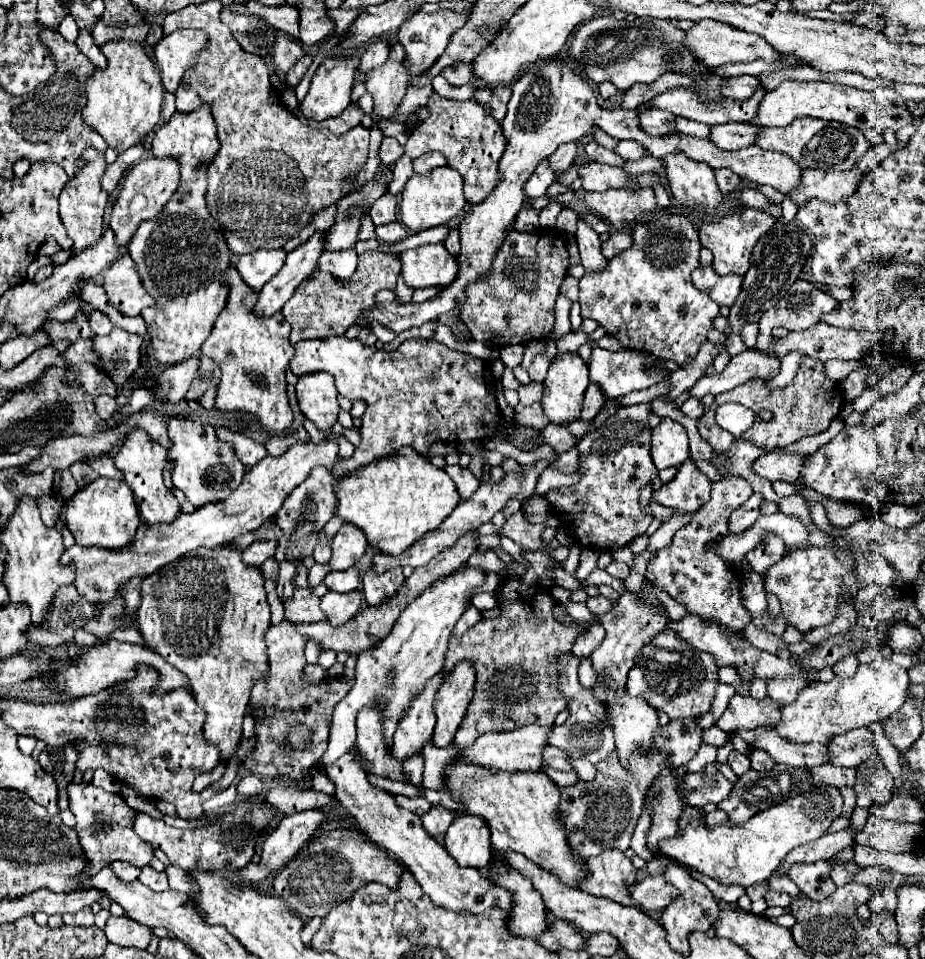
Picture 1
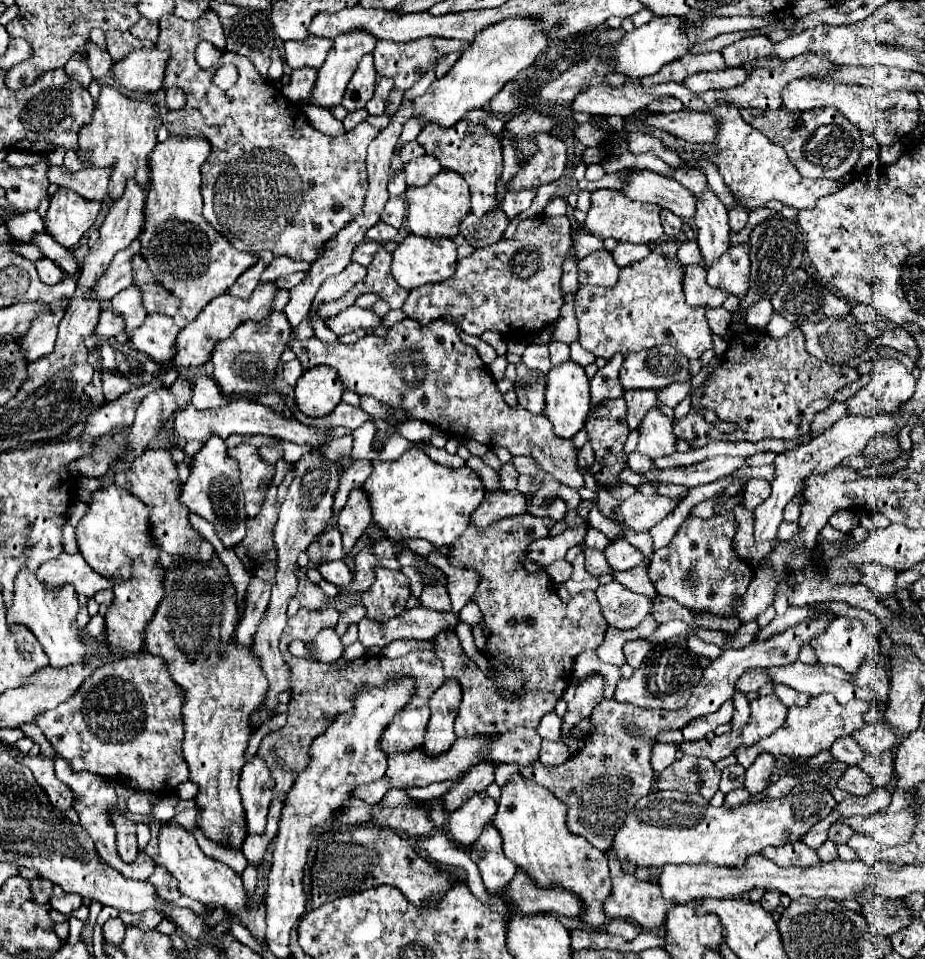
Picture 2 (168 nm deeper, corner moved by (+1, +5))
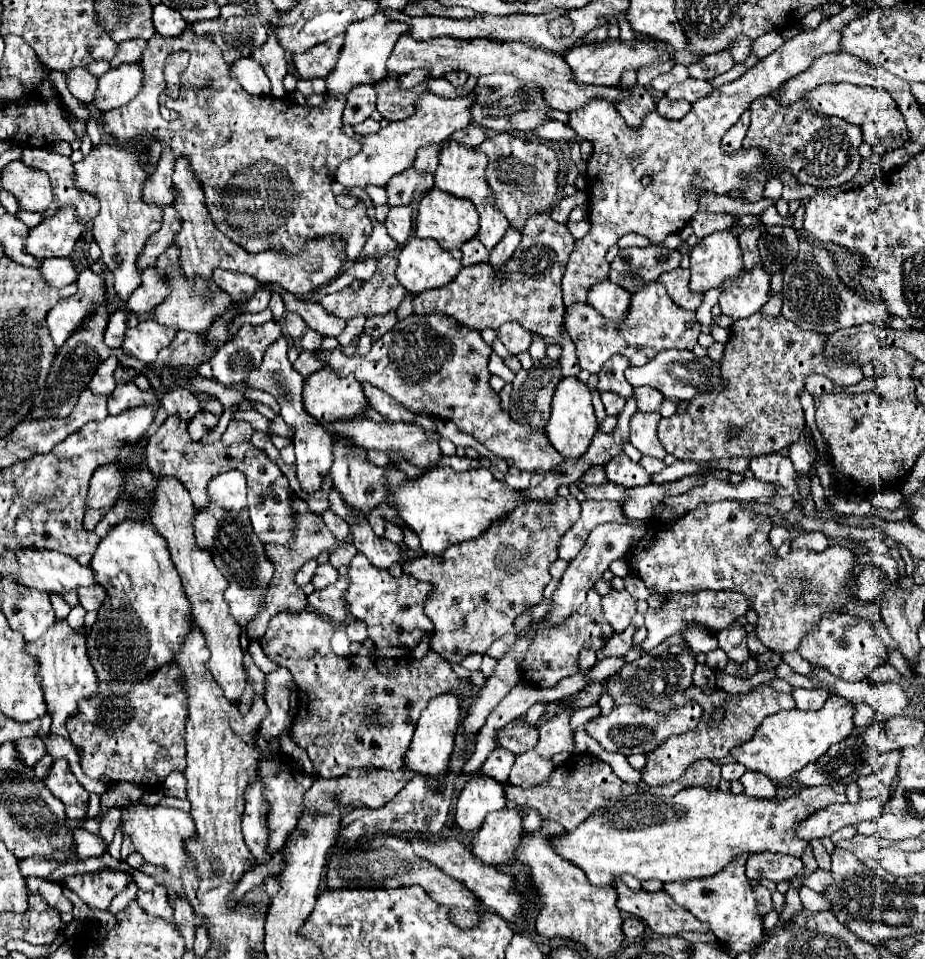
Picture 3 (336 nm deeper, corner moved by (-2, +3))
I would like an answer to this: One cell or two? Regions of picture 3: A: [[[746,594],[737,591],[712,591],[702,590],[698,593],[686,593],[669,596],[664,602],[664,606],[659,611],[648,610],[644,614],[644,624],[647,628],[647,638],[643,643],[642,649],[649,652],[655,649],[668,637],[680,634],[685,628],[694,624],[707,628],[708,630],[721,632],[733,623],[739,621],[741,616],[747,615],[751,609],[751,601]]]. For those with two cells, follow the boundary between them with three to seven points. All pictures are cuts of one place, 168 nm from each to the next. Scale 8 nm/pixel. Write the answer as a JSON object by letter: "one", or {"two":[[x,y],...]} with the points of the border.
{"A":"one"}

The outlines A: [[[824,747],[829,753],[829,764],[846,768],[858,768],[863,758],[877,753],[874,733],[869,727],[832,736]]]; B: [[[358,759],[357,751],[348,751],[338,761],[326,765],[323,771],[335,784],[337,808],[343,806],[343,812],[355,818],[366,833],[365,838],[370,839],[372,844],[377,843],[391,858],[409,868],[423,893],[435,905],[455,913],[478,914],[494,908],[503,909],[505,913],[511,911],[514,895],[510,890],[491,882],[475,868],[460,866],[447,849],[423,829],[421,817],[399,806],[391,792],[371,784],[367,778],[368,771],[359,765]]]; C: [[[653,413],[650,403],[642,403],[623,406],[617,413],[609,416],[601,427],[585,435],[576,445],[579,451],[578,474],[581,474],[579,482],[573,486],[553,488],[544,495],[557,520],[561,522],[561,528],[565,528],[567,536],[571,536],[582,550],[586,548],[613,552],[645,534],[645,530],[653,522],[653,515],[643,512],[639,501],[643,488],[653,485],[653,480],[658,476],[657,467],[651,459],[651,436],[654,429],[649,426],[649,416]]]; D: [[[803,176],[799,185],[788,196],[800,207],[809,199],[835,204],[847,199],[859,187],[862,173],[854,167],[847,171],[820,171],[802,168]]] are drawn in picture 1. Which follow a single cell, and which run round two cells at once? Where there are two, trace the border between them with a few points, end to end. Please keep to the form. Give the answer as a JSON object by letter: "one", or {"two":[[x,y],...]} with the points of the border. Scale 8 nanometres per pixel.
{"A":"one","B":"one","C":"one","D":"one"}

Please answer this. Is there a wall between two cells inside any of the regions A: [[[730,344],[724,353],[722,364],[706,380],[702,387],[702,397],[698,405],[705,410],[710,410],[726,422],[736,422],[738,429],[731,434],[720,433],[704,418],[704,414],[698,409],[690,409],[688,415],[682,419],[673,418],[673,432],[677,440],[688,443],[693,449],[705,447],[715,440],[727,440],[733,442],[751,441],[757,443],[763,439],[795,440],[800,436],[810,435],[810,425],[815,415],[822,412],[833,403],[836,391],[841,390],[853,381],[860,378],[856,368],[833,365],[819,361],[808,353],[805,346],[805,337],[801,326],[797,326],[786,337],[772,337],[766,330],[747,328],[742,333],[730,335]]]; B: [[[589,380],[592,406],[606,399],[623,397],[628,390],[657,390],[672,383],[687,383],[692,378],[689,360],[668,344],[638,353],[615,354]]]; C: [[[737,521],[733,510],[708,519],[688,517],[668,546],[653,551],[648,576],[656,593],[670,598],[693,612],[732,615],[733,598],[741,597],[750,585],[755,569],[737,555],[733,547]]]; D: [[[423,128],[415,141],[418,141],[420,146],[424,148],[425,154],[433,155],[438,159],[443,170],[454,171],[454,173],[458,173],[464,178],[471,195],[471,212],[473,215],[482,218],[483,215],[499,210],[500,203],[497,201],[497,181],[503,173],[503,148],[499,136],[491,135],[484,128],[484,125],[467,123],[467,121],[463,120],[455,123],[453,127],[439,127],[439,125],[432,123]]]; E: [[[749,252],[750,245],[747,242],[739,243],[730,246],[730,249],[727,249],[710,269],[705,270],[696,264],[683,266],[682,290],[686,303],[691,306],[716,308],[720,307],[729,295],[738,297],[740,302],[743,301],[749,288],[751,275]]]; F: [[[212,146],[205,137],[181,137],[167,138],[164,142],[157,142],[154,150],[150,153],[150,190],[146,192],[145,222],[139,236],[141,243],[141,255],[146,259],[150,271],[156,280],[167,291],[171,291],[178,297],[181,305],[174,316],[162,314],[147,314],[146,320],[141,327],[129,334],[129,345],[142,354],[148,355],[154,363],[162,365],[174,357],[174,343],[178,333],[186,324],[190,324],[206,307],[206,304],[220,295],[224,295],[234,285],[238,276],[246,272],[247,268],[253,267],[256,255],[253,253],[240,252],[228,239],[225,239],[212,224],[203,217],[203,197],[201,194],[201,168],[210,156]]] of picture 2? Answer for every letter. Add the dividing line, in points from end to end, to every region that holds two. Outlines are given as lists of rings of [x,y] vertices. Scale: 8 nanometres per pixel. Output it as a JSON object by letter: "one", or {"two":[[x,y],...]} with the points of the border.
{"A":"one","B":{"two":[[625,354],[618,373],[618,381],[625,390]]},"C":"one","D":"one","E":{"two":[[707,270],[706,281],[711,286],[725,290],[729,294]]},"F":"one"}

